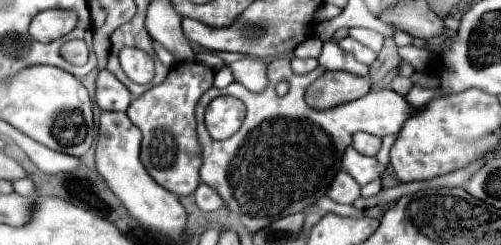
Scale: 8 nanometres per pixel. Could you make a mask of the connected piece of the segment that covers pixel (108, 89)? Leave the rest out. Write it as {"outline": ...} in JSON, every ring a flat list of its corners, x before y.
{"outline":[[100,71,96,79,96,103,102,111,126,111,132,101,130,91,110,71]]}

